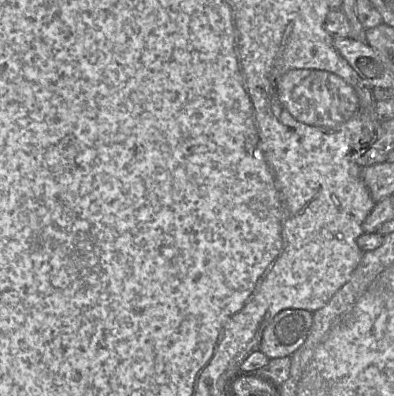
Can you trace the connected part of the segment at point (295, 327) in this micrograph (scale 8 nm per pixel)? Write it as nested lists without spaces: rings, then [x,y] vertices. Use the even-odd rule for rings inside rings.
[[[299,308],[280,311],[265,327],[259,350],[269,359],[291,356],[305,342],[314,313]]]

